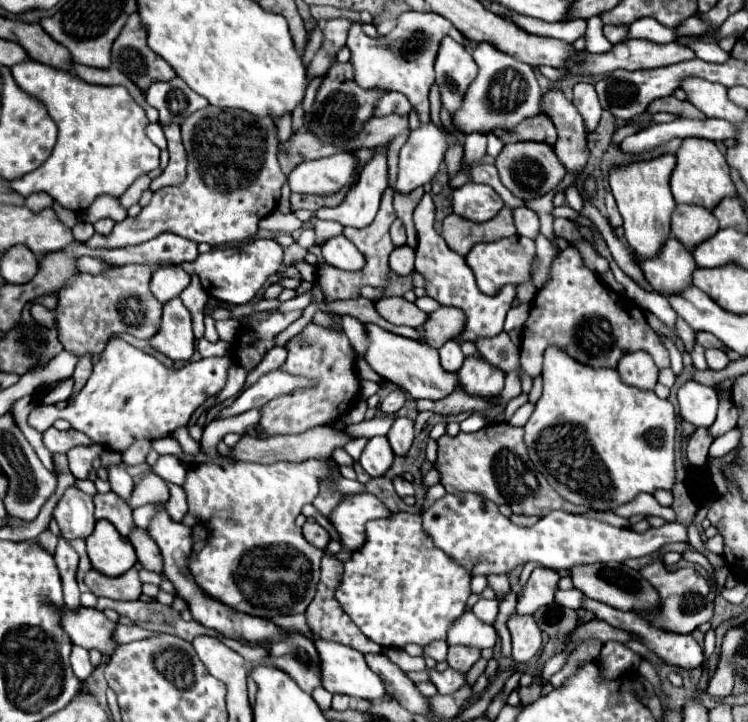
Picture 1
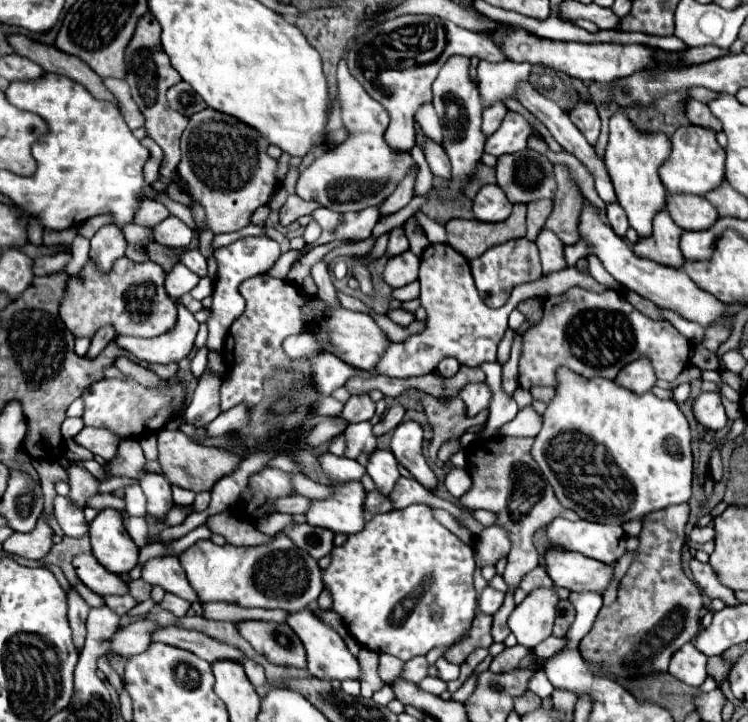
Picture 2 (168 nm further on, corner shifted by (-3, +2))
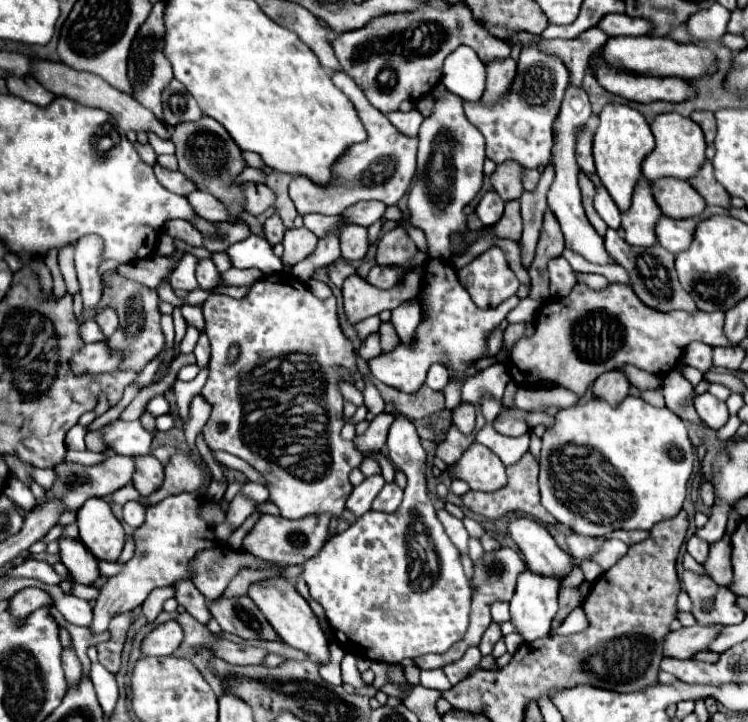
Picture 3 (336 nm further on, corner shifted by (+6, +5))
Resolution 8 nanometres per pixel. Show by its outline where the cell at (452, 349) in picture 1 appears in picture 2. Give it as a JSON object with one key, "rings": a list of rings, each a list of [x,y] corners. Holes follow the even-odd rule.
{"rings":[[[443,359],[439,365],[437,365],[437,371],[441,377],[453,377],[457,371],[459,371],[459,363],[455,359]]]}

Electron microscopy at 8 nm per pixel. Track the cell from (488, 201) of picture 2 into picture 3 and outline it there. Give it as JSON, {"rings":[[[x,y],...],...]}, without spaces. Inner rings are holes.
{"rings":[[[494,190],[486,192],[476,206],[476,214],[484,226],[496,224],[502,218],[502,212],[504,212],[504,200]]]}

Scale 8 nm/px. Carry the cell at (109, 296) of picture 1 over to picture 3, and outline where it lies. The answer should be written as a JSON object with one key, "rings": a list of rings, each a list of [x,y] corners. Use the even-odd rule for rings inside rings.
{"rings":[[[108,270],[102,278],[104,278],[106,284],[104,284],[104,290],[102,290],[100,304],[96,308],[84,308],[82,318],[92,320],[100,310],[114,308],[118,318],[120,318],[120,324],[118,324],[118,330],[112,336],[112,348],[120,348],[128,356],[128,362],[124,362],[124,366],[120,366],[120,368],[142,370],[164,346],[164,334],[162,334],[162,326],[160,326],[162,316],[160,316],[160,310],[158,310],[160,298],[158,298],[156,290],[124,278],[116,270]]]}

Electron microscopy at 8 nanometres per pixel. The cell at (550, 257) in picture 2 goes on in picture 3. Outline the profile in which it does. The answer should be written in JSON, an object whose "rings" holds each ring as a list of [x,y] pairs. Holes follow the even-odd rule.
{"rings":[[[556,256],[548,262],[548,272],[550,272],[550,294],[552,296],[566,296],[576,284],[574,270],[562,256]]]}

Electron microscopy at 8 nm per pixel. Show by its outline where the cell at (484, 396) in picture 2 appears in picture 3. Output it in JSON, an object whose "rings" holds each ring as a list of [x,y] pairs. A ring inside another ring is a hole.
{"rings":[[[462,402],[452,410],[452,422],[460,428],[460,432],[470,434],[474,428],[474,404]]]}

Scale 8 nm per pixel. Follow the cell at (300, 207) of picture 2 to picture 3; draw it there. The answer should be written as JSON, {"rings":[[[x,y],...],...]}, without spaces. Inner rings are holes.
{"rings":[[[274,212],[266,222],[264,222],[264,234],[266,234],[266,240],[276,246],[278,242],[282,242],[282,236],[284,236],[286,228],[282,224],[282,218],[278,212]]]}

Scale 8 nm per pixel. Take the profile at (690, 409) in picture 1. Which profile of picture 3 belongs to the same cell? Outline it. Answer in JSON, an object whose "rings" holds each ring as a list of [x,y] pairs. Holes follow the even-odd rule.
{"rings":[[[710,392],[696,396],[694,406],[696,406],[698,416],[700,416],[712,430],[718,430],[718,428],[722,428],[722,426],[728,422],[728,416],[730,416],[730,414],[728,414],[726,404],[724,404],[722,400],[714,398]]]}

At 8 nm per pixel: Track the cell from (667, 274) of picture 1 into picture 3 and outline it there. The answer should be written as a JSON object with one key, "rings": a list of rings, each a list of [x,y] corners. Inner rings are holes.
{"rings":[[[640,178],[630,210],[622,214],[622,228],[626,230],[626,242],[632,246],[658,244],[656,224],[660,216],[662,212],[654,202],[654,196],[650,192],[650,182],[646,178]]]}

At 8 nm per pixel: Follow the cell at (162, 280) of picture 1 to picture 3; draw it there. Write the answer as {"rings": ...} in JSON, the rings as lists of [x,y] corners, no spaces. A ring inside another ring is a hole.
{"rings":[[[184,254],[180,258],[180,262],[176,264],[176,268],[170,274],[170,286],[172,290],[194,290],[198,286],[196,276],[194,276],[194,268],[196,268],[198,258],[194,254]]]}

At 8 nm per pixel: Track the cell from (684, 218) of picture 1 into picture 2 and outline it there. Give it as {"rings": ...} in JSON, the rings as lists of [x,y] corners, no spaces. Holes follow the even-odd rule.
{"rings":[[[675,193],[667,195],[665,207],[671,219],[685,231],[701,231],[709,229],[717,219],[717,209],[701,195]]]}

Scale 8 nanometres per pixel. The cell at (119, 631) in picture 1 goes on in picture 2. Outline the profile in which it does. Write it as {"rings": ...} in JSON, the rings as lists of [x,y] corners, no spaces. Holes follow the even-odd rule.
{"rings":[[[167,627],[167,629],[155,631],[153,639],[159,641],[159,643],[167,643],[167,645],[173,645],[173,647],[197,653],[201,659],[205,659],[209,663],[223,661],[223,659],[243,663],[243,659],[245,659],[241,649],[237,649],[237,647],[225,643],[225,641],[213,639],[213,637],[205,635],[205,633],[199,633],[199,631]]]}

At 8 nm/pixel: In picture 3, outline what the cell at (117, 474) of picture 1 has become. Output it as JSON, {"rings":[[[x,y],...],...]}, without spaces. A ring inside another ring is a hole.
{"rings":[[[126,502],[124,504],[124,522],[132,528],[138,528],[144,522],[144,506],[138,502]]]}

